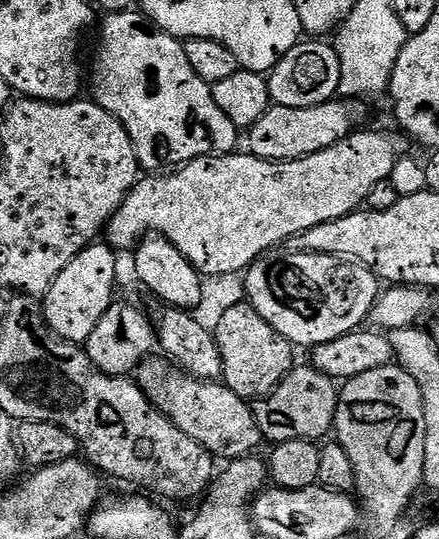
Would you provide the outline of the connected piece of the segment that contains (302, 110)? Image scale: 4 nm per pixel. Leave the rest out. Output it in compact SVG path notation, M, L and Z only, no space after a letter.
M336 97L328 103L308 107L271 106L259 120L249 128L251 135L250 154L270 159L272 163L304 159L306 155L321 153L329 145L337 145L347 135L354 135L364 126L364 105L358 98Z

